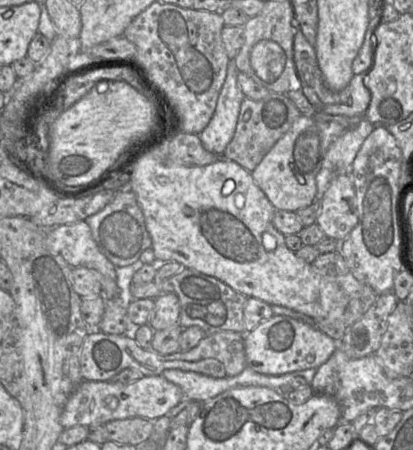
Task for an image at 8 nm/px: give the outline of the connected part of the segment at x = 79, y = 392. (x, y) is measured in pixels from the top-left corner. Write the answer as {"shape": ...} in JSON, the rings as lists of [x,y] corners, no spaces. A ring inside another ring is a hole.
{"shape":[[[162,375],[143,376],[130,384],[83,380],[67,400],[60,416],[64,429],[105,425],[113,420],[141,417],[154,421],[166,415],[184,398],[181,389]]]}

